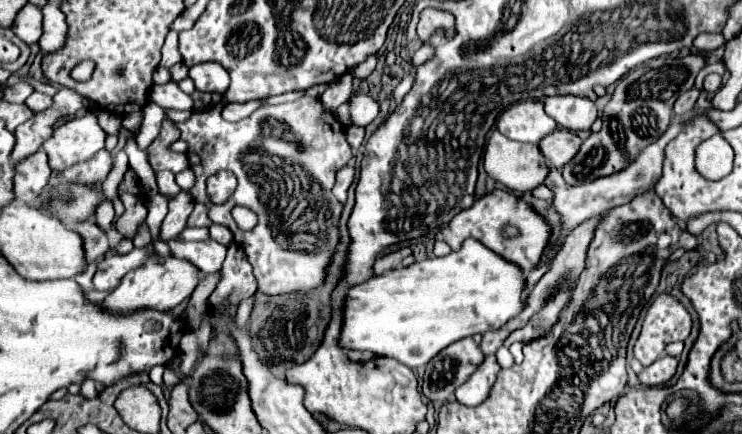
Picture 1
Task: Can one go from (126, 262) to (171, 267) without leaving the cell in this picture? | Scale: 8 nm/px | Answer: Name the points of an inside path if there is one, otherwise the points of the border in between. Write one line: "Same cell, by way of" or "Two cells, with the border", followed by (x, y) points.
Two cells, with the border (114, 289), (120, 285), (122, 278), (128, 272), (142, 267), (146, 258), (150, 256), (150, 252), (155, 251)

